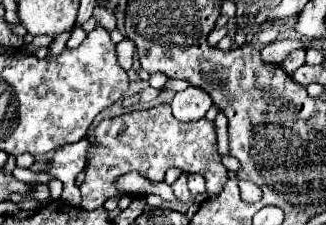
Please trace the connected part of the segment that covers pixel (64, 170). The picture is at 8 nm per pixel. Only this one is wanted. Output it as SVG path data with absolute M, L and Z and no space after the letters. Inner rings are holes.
M88 137L80 139L78 143L64 145L54 153L52 163L46 167L50 175L54 175L64 183L64 191L60 199L68 205L80 207L80 189L76 187L76 175L86 167L90 149L92 149L92 143Z

